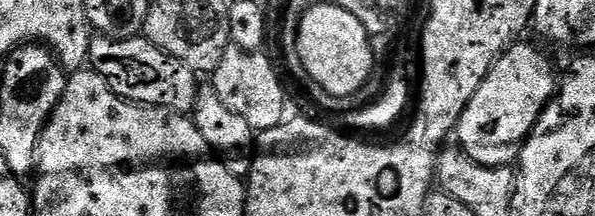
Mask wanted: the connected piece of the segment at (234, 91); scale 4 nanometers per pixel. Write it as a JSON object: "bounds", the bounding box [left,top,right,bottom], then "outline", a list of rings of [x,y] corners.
{"bounds":[212,45,287,133],"outline":[[[233,45],[227,47],[220,65],[212,72],[212,85],[220,101],[244,117],[244,121],[248,121],[256,133],[279,127],[287,118],[286,91],[266,53],[245,51]]]}

